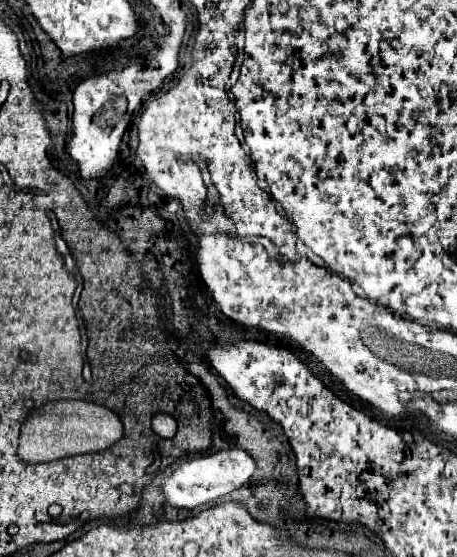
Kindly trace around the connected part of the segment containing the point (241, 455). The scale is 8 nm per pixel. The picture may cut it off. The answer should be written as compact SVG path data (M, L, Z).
M221 449L217 453L205 453L187 459L183 465L179 465L169 477L163 479L159 485L165 501L179 509L195 509L199 505L207 505L217 501L219 497L231 493L249 481L249 477L255 471L255 461L249 453L243 449Z

